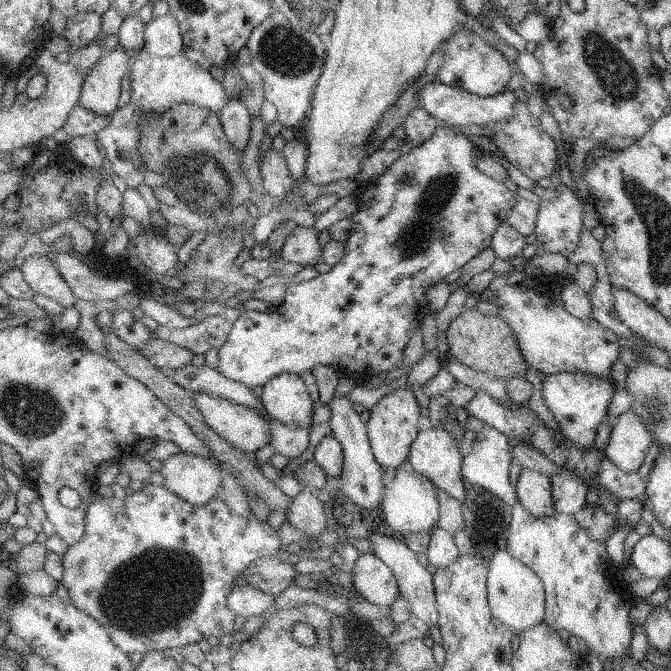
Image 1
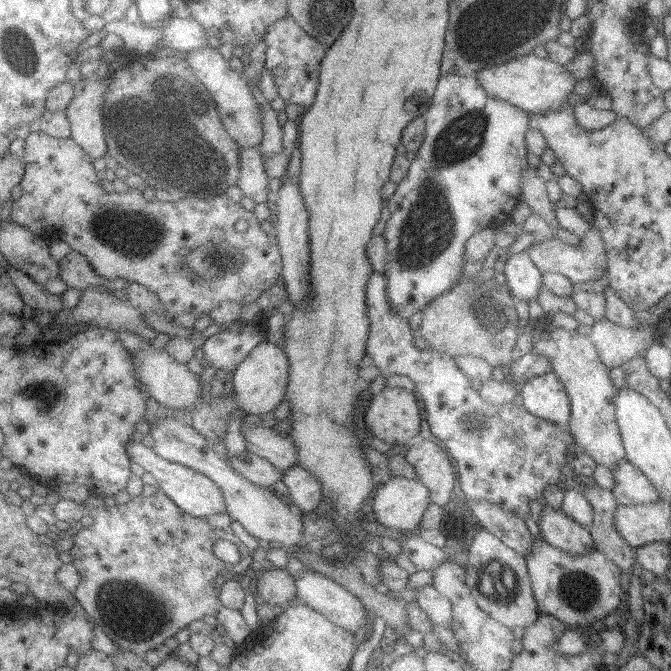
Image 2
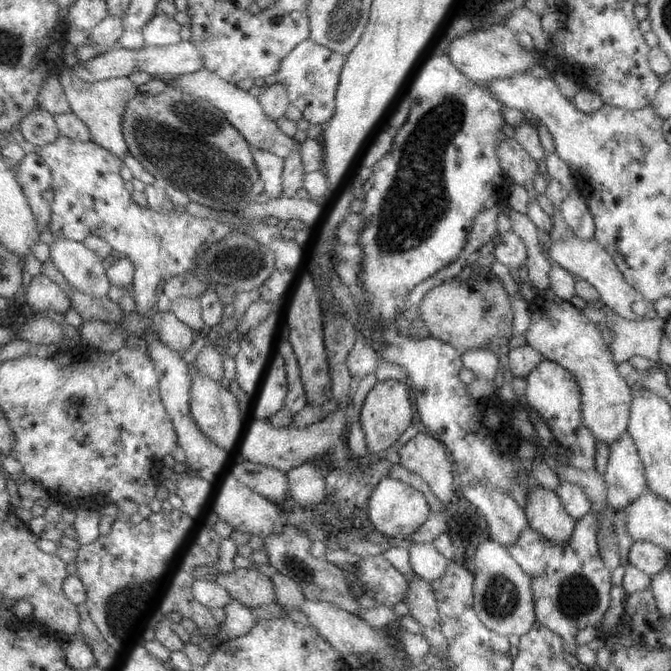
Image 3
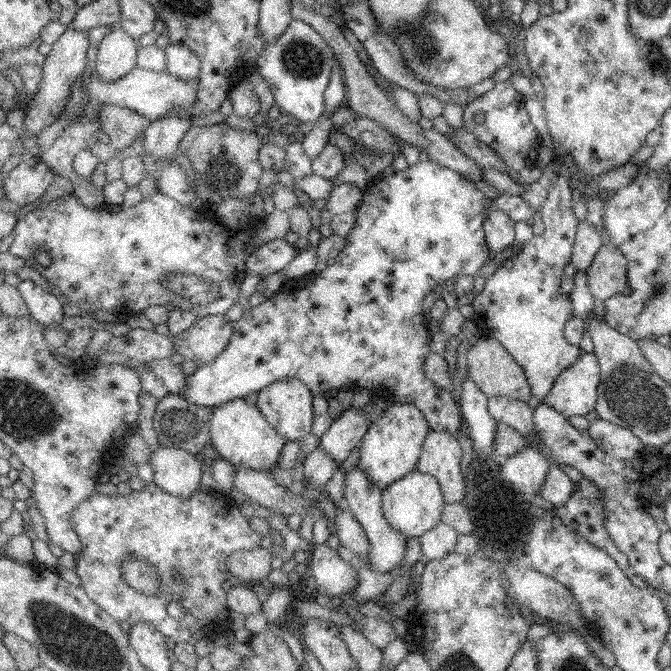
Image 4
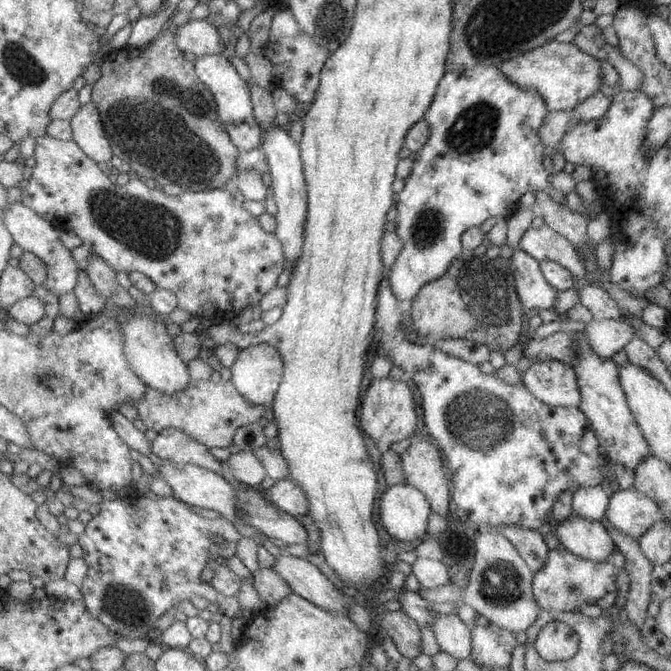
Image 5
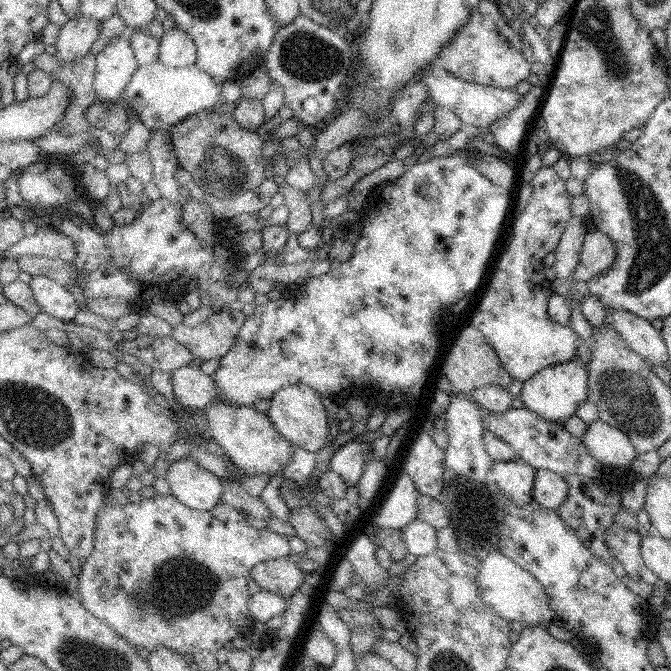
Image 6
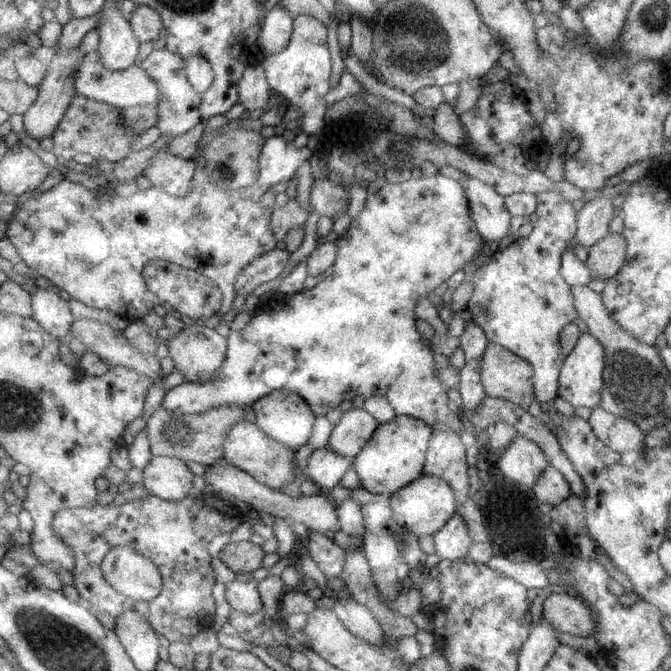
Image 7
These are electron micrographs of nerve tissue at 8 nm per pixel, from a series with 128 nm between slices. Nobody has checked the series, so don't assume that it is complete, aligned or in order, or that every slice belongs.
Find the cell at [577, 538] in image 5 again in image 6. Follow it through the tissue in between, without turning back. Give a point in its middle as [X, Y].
[516, 479]

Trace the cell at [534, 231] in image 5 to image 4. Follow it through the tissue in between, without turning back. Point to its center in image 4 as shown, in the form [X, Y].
[666, 364]

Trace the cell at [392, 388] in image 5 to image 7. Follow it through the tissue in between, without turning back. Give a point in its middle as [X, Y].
[397, 458]

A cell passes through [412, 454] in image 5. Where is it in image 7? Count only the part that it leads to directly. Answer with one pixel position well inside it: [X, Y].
[446, 459]

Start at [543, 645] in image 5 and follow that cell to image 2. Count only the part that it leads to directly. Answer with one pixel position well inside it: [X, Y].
[573, 590]

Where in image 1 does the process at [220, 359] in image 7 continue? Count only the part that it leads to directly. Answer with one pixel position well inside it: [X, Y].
[211, 335]

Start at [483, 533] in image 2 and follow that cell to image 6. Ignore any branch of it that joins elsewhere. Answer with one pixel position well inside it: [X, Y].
[516, 595]

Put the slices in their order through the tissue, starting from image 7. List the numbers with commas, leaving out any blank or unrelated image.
7, 4, 6, 1, 3, 2, 5

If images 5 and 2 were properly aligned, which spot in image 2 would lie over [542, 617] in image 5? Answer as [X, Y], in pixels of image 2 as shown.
[537, 614]

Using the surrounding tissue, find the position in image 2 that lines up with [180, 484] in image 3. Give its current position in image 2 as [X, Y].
[154, 465]

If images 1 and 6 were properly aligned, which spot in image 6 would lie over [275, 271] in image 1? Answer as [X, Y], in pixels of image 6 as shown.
[288, 258]

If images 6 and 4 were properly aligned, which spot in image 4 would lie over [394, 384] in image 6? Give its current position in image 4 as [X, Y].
[380, 368]

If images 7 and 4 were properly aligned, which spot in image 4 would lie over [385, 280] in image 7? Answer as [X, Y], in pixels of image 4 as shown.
[385, 274]

